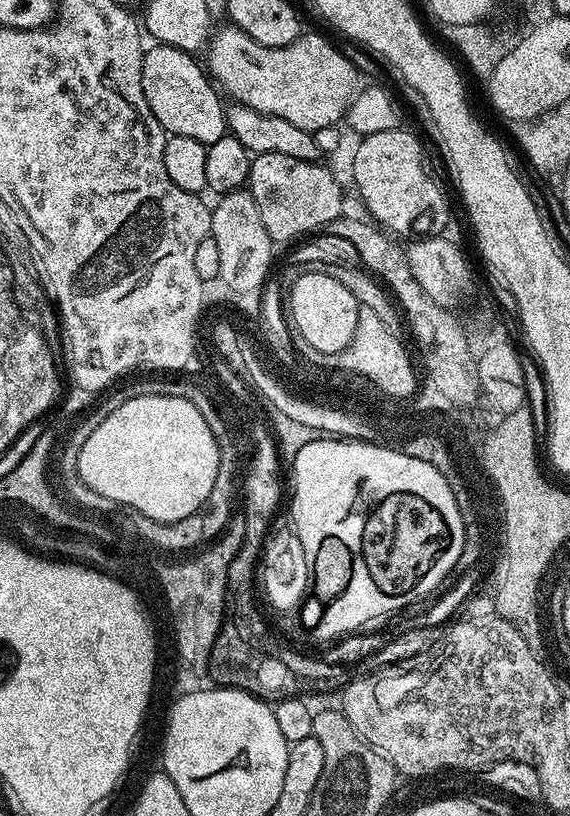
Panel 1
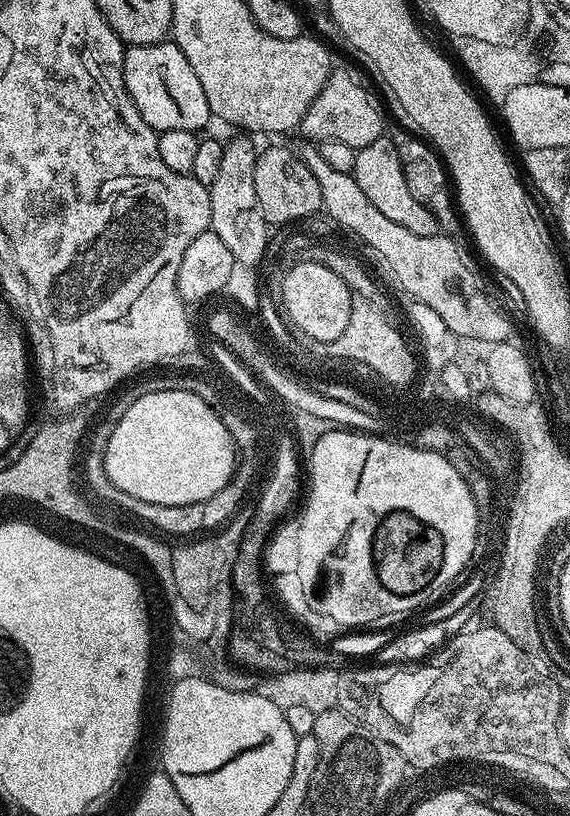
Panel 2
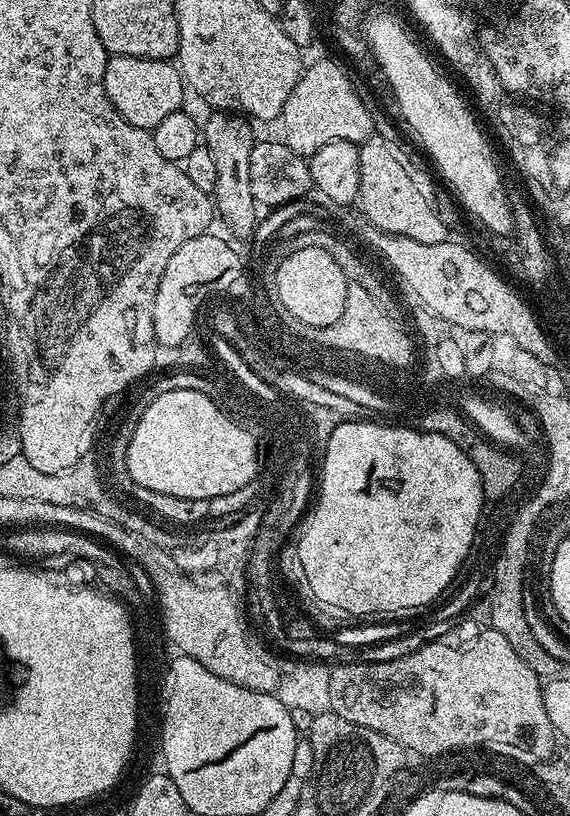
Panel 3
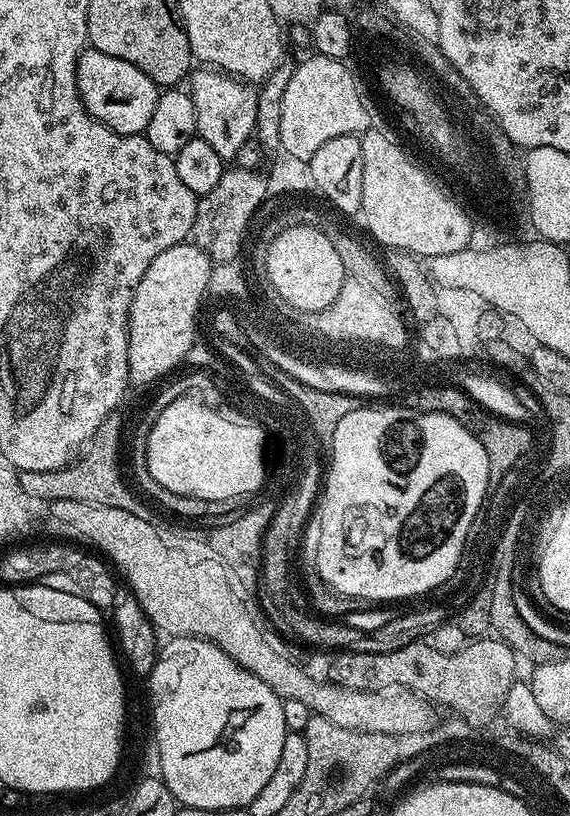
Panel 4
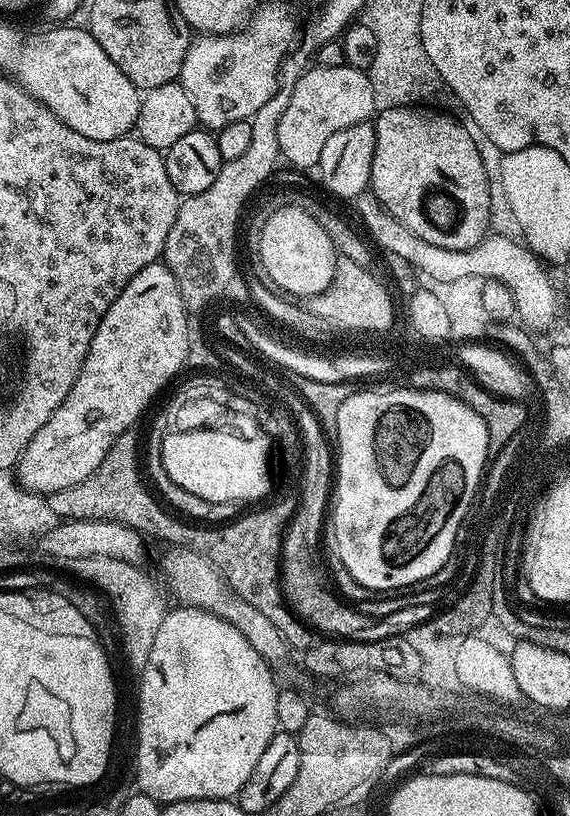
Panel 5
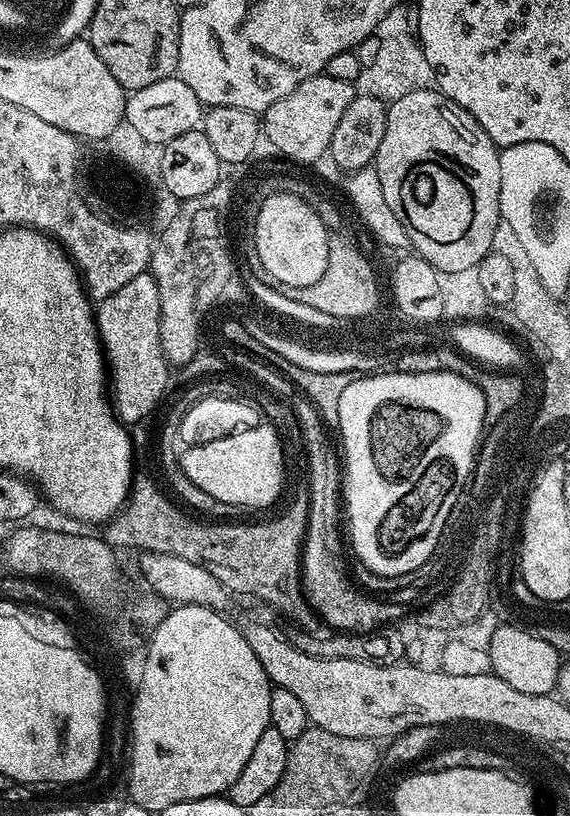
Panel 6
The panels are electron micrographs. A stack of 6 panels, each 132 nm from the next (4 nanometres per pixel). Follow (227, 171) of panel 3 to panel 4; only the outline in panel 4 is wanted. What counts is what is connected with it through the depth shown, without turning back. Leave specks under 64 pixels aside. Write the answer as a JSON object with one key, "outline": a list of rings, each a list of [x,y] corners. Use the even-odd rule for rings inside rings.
{"outline":[[[200,66],[191,73],[190,95],[196,115],[196,134],[216,151],[226,162],[235,161],[238,150],[253,139],[258,118],[257,89],[251,83],[237,80],[235,76],[215,68]]]}

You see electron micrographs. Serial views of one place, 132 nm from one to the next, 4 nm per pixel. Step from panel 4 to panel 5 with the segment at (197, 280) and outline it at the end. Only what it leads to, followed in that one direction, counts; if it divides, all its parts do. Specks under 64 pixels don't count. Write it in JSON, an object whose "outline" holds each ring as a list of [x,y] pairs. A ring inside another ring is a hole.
{"outline":[[[159,263],[146,266],[126,282],[122,294],[114,298],[110,310],[98,322],[98,330],[90,342],[90,350],[82,362],[82,370],[78,378],[74,378],[74,386],[70,386],[70,394],[46,418],[46,426],[30,438],[26,450],[22,450],[20,461],[15,466],[14,475],[22,489],[28,493],[36,493],[46,498],[51,492],[66,490],[86,482],[98,466],[102,466],[102,458],[114,446],[114,442],[122,433],[135,429],[136,419],[152,404],[152,399],[177,379],[176,366],[184,356],[184,315],[180,309],[180,300],[173,284],[172,276],[160,267]]]}

